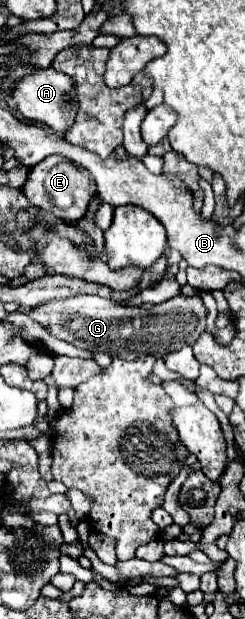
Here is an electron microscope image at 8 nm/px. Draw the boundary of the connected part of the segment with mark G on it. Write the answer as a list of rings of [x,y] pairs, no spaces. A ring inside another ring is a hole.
[[[197,294],[175,296],[153,306],[151,310],[121,306],[101,296],[73,296],[37,306],[29,312],[29,316],[45,326],[53,336],[75,344],[77,348],[99,350],[109,356],[117,356],[121,352],[163,356],[167,352],[179,350],[183,344],[195,344],[197,338],[207,330],[207,308]]]

